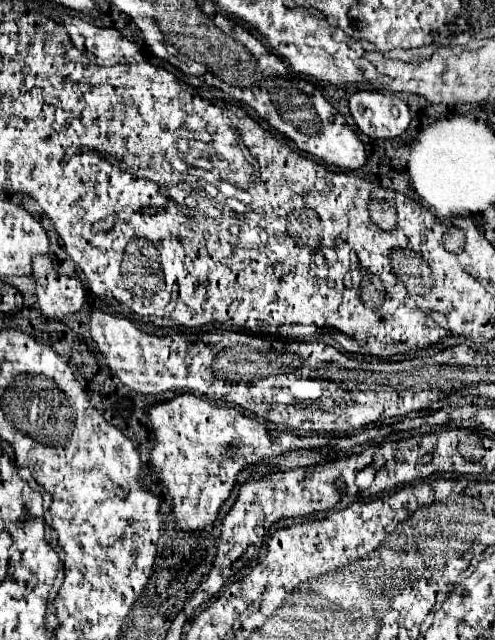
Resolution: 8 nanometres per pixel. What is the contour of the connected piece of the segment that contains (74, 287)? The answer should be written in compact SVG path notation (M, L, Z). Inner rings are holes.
M50 256L34 260L34 278L38 282L40 310L50 318L74 314L84 304L84 286L78 276L62 276L54 270Z

